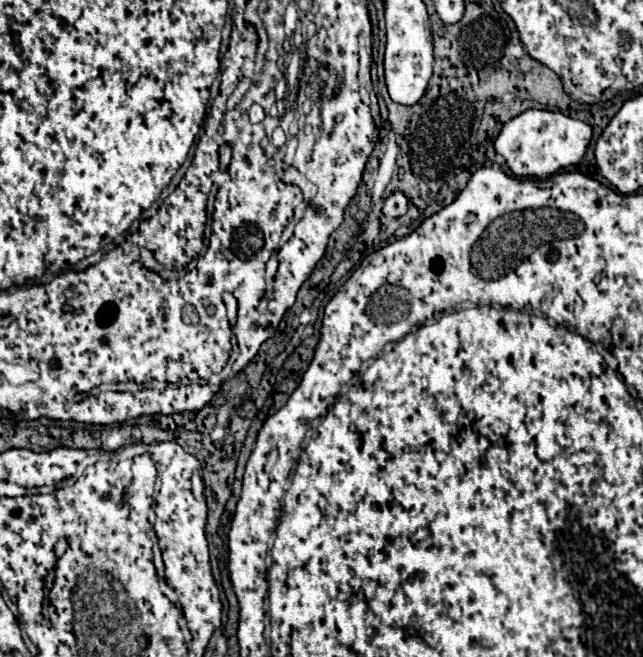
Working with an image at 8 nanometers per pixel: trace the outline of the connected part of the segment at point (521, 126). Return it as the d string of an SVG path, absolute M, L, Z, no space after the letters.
M526 110L502 126L494 142L494 148L500 156L504 156L508 168L516 176L546 178L566 166L578 164L586 154L590 138L592 138L592 126L582 120L568 118L560 112Z

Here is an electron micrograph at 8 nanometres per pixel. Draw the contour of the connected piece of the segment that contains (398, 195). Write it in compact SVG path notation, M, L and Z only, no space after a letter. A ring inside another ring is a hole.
M400 190L392 192L384 200L384 206L382 206L382 212L388 218L400 218L400 216L406 214L406 210L408 210L408 196L404 192L400 192Z

